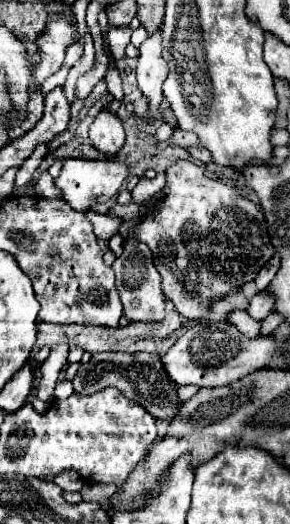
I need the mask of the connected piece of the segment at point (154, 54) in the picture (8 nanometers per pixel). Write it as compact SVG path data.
M161 31L147 37L139 51L141 55L139 55L139 65L137 65L137 81L139 81L141 93L149 101L149 109L145 111L143 121L155 123L155 119L159 117L161 101L163 101L161 85L169 73L167 61L161 55Z

